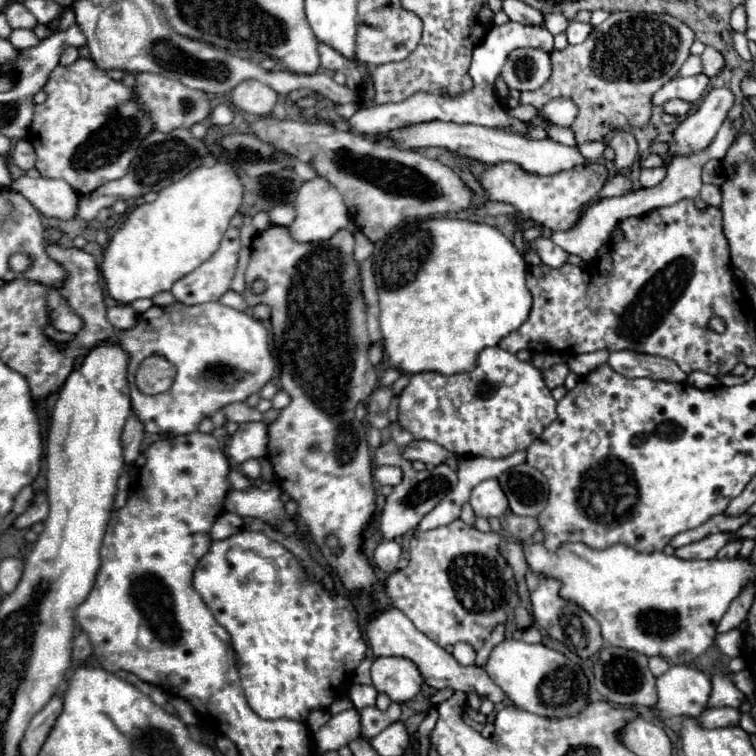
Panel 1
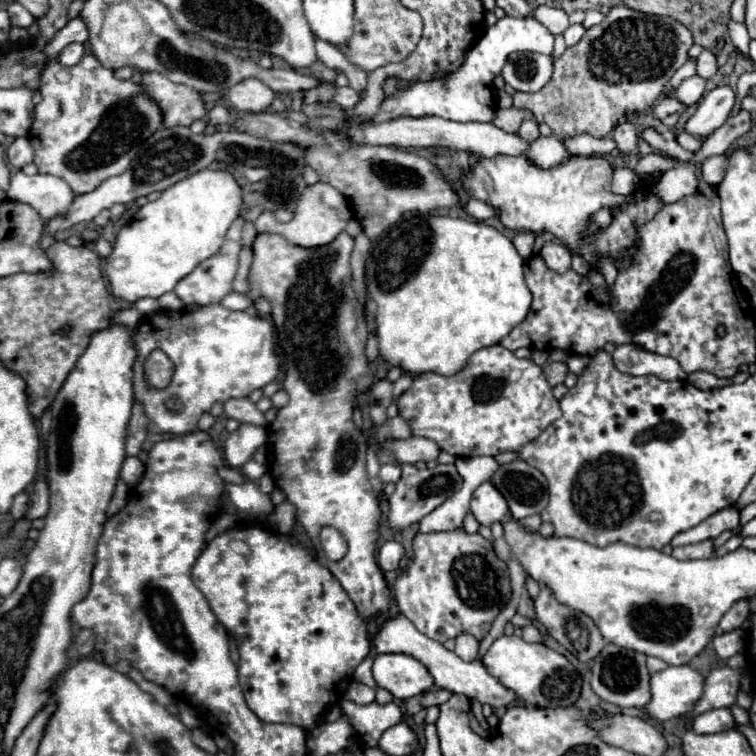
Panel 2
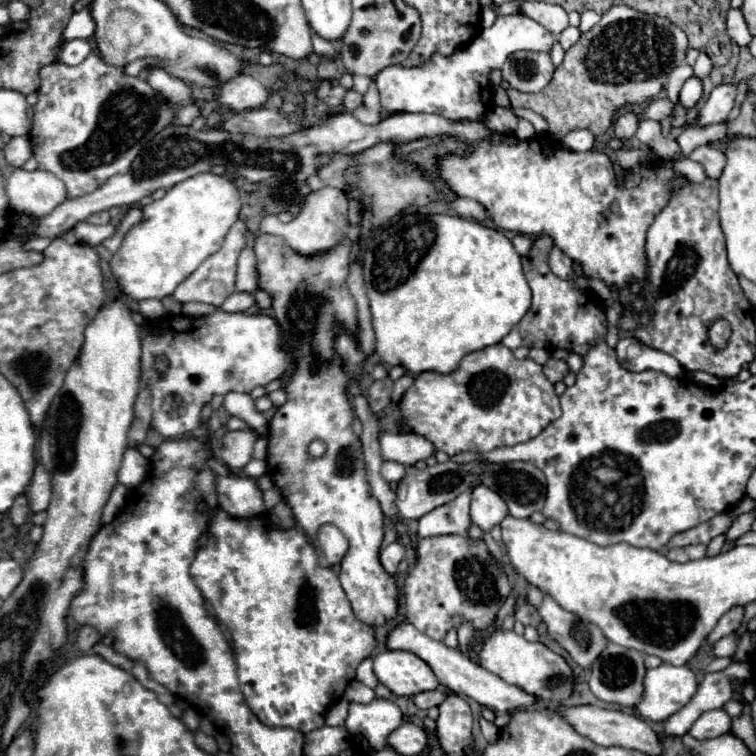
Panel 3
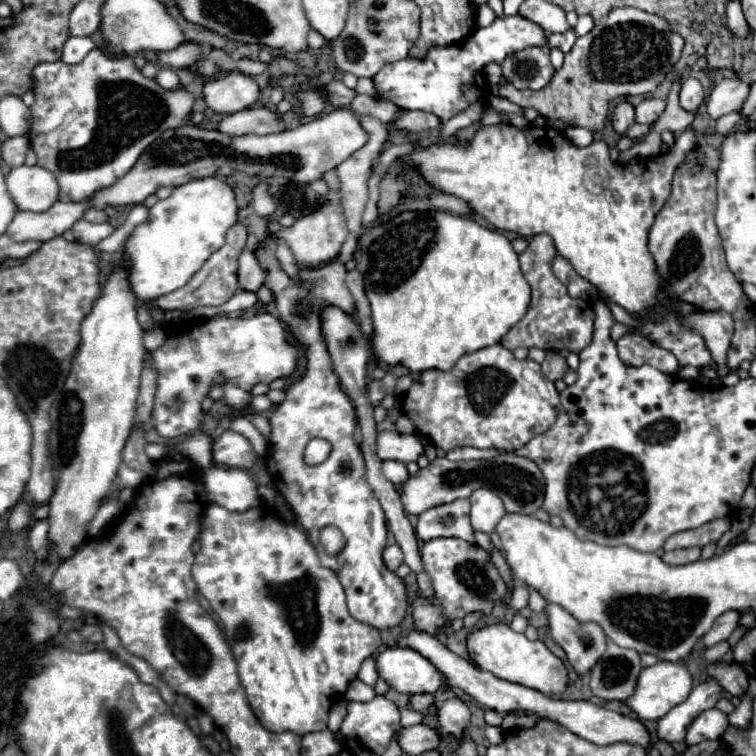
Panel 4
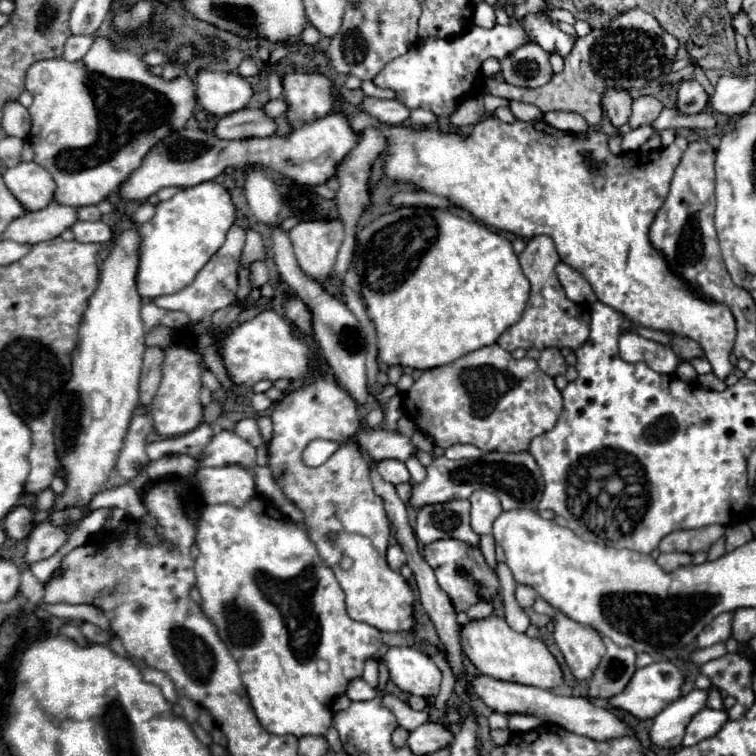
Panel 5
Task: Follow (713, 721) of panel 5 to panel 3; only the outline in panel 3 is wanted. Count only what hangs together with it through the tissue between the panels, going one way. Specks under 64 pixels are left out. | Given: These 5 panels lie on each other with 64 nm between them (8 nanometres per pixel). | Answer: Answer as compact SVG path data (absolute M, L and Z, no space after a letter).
M710 710L710 712L704 712L692 724L690 734L698 740L716 738L716 736L722 736L722 734L730 732L730 724L732 724L732 718L724 710Z

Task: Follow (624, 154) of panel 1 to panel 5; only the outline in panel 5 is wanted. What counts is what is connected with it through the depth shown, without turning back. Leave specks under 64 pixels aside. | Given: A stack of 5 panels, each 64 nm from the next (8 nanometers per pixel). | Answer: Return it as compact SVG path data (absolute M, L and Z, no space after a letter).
M608 88L608 92L604 94L604 110L616 128L628 124L628 118L632 114L630 94L620 92L620 88Z

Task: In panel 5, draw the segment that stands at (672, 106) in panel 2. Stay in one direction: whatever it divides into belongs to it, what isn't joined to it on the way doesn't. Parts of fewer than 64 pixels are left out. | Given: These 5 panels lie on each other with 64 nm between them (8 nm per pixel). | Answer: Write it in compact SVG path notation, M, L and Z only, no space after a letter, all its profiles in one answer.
M640 96L634 100L632 104L632 118L630 118L630 126L632 128L640 128L646 124L652 124L660 112L662 112L662 102L656 100L654 96Z

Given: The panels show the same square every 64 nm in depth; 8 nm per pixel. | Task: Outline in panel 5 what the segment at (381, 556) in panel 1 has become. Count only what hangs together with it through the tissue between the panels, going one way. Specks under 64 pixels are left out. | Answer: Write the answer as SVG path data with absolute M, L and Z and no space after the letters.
M394 544L394 546L388 546L388 552L386 552L386 560L388 560L388 566L392 568L392 570L400 570L404 564L406 564L406 556L404 556L404 550L398 546L398 544Z

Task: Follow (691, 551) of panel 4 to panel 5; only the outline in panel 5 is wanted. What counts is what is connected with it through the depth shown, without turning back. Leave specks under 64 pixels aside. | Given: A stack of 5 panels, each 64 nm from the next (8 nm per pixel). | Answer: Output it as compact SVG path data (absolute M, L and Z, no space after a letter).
M670 552L670 554L658 556L658 564L664 570L676 570L680 566L688 566L690 562L692 562L692 554L686 554L686 552Z

